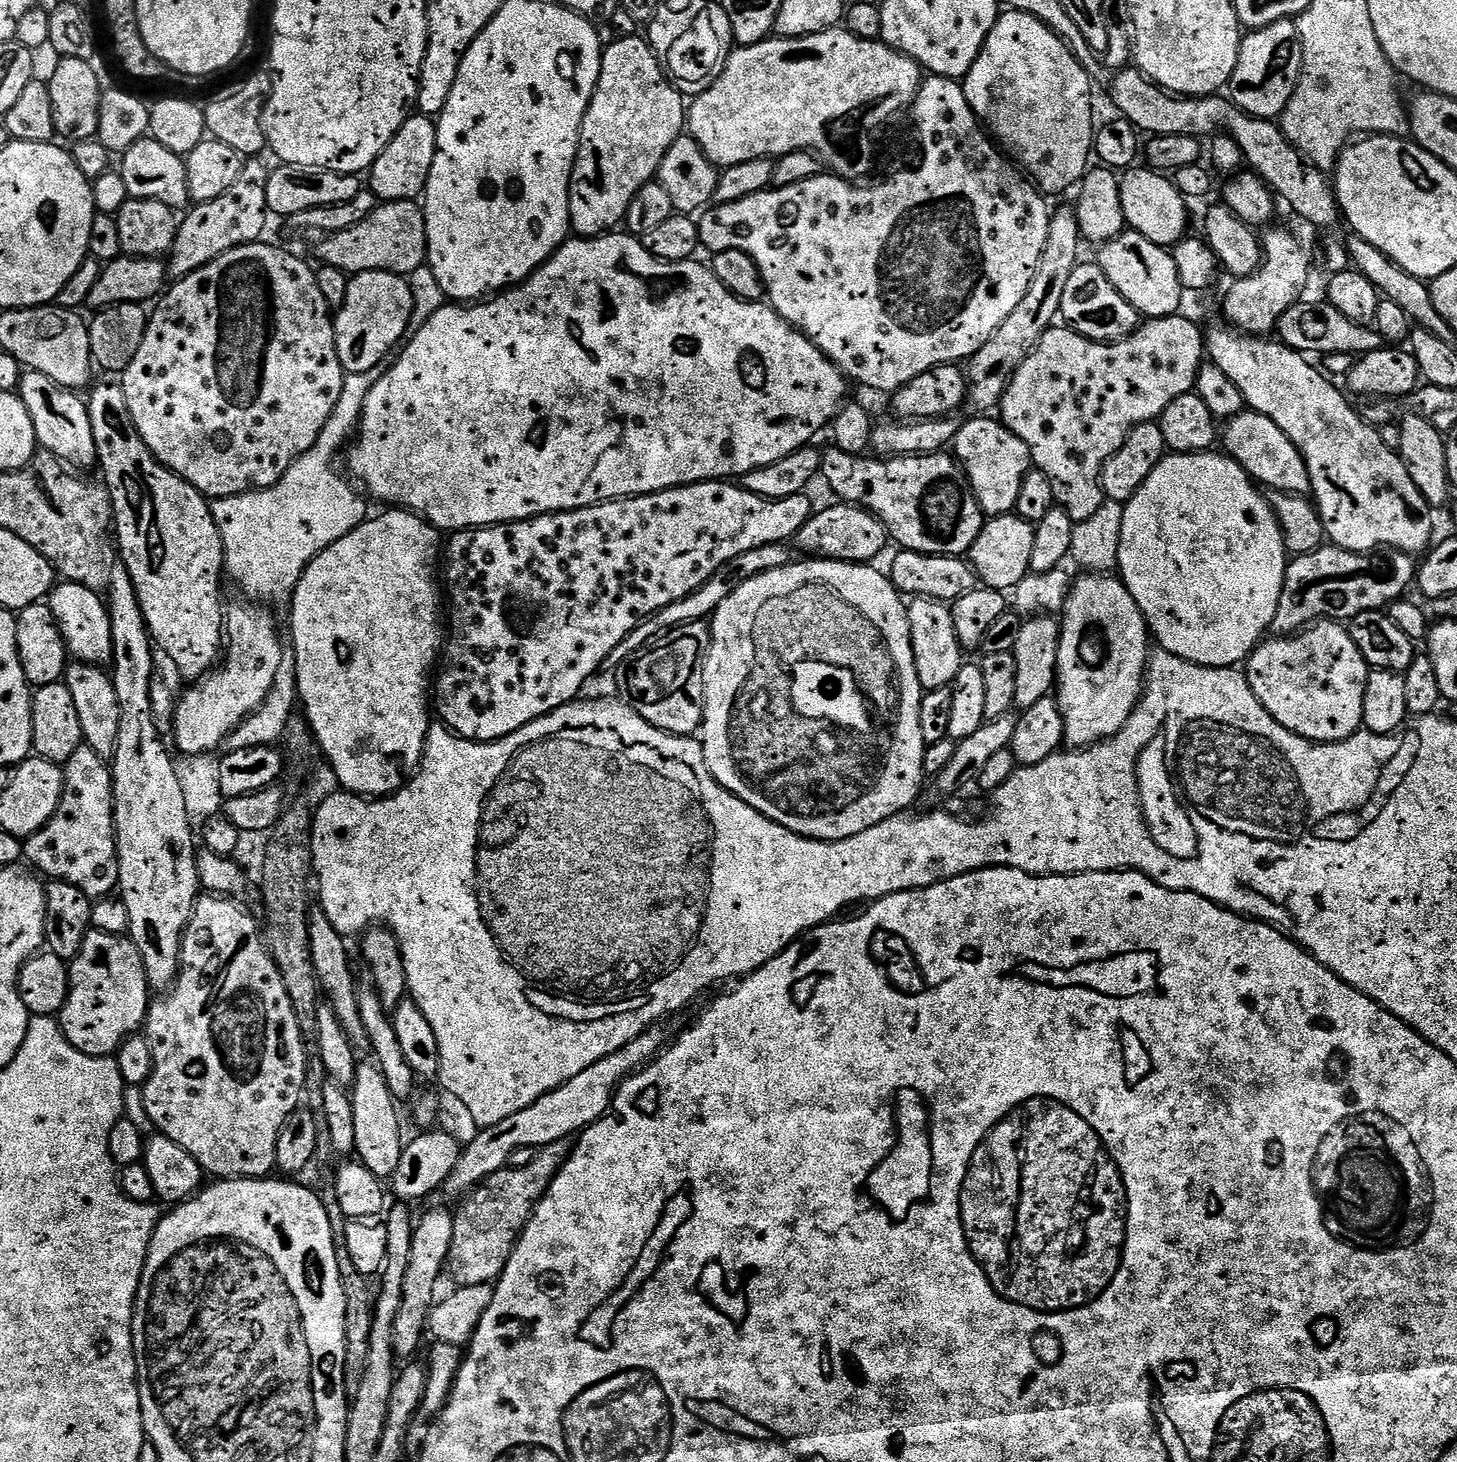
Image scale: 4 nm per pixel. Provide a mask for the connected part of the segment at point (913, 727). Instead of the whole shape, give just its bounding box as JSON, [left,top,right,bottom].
[702,558,926,841]

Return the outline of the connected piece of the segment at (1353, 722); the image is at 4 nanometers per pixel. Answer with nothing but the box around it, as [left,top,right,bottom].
[1246,618,1370,744]

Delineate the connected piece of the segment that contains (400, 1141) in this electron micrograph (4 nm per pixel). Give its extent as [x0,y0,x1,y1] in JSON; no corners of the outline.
[350,1062,406,1181]

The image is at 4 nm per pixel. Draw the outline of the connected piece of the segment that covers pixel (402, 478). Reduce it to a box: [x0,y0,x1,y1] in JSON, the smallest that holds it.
[346,234,850,534]

